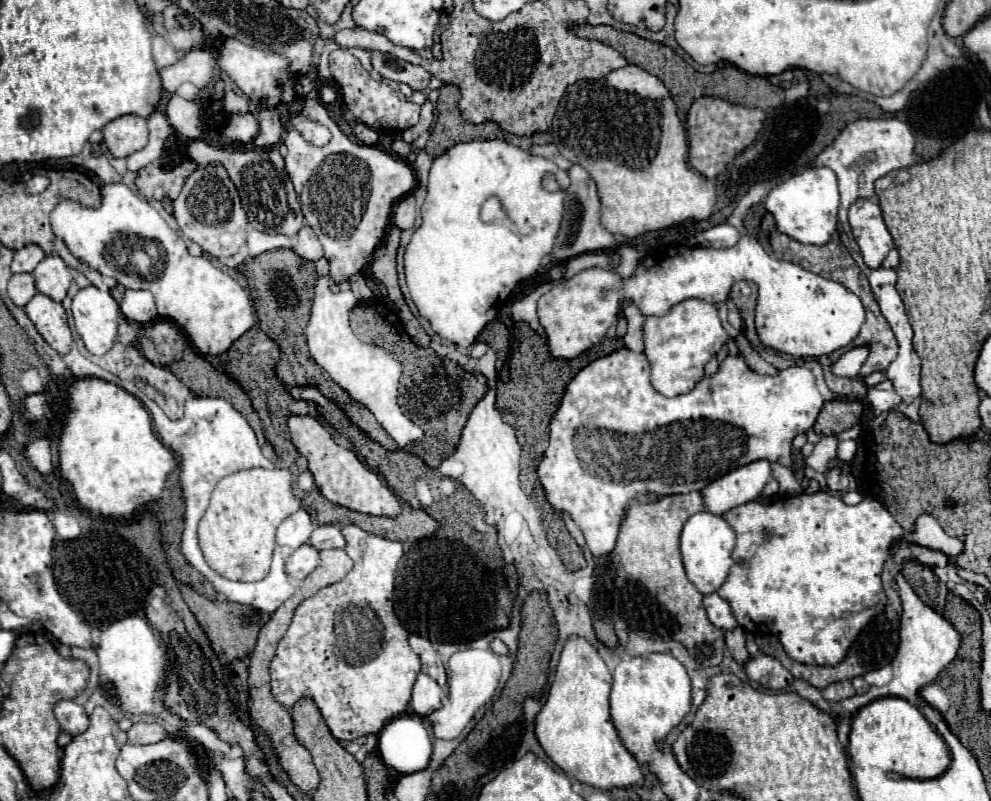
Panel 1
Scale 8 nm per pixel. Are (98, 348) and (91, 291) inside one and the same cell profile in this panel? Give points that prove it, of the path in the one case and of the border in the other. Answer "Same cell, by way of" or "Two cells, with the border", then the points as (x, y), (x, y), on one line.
Same cell, by way of (95, 320)

